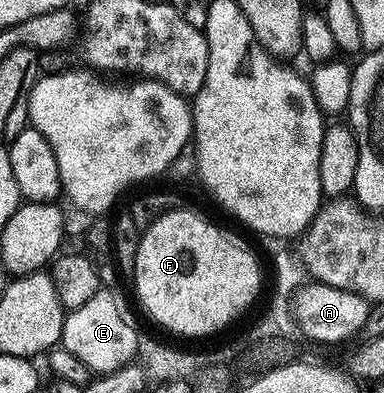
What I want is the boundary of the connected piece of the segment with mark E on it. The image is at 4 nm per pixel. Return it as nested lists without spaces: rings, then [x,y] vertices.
[[[102,289],[95,293],[95,297],[91,297],[91,301],[66,314],[60,346],[65,347],[67,353],[79,357],[79,361],[83,361],[83,365],[87,365],[98,376],[103,376],[121,367],[128,367],[136,357],[142,338],[142,332],[137,332],[137,319],[128,301],[117,291]]]

